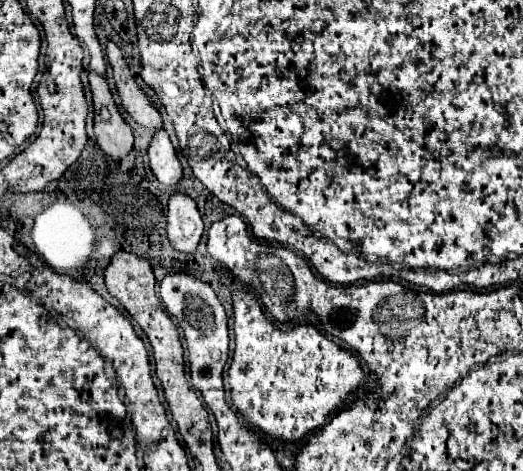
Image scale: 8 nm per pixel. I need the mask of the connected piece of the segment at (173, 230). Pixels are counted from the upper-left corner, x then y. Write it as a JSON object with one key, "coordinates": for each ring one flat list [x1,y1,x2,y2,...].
{"coordinates":[[176,190,170,196,166,232,168,232,168,240,176,250,180,252,196,250,204,232,204,224,202,224,198,206,188,192]]}

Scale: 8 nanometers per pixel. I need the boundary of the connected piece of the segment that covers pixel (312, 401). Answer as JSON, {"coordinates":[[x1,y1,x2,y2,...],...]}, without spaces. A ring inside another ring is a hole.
{"coordinates":[[232,290,232,300,236,348,228,378,234,390,234,408,250,428,272,438,298,442,322,428,326,418,366,384,358,358,320,334,314,324,292,324,280,330,280,324,266,318,254,292]]}

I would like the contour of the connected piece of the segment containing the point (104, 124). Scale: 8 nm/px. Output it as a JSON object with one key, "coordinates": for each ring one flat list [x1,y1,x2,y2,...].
{"coordinates":[[90,72,88,76,94,100,94,134,96,142,104,154,112,158,122,158,132,150,132,130,124,120,114,96,110,92,108,80]]}

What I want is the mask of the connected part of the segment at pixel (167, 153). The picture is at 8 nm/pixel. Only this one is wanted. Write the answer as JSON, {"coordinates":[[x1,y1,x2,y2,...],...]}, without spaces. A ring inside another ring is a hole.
{"coordinates":[[158,130,148,146,148,158,150,158,150,168,156,174,156,178,166,184,174,186,182,178,182,164,176,156,176,150,166,134,166,130]]}

